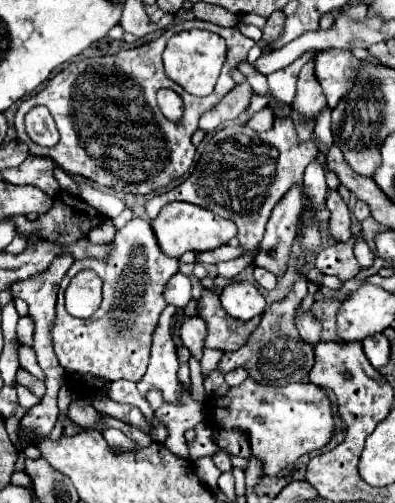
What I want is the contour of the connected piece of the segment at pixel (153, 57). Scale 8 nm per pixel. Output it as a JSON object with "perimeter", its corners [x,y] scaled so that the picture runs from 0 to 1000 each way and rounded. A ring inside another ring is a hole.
{"perimeter":[[[486,40],[430,52],[405,76],[329,99],[309,99],[289,111],[243,111],[228,119],[182,123],[172,135],[127,155],[111,179],[101,179],[46,215],[46,274],[76,290],[76,270],[51,243],[61,239],[61,227],[71,227],[86,211],[116,211],[147,247],[152,282],[132,294],[96,290],[96,298],[76,298],[86,310],[132,310],[132,318],[147,322],[162,342],[182,350],[208,350],[263,374],[334,386],[385,386],[476,342],[491,318],[486,266],[501,254],[506,231],[527,223],[542,207],[552,207],[557,195],[597,171],[597,163],[587,159],[587,139],[623,119],[638,91],[643,80],[623,76],[603,56],[562,56],[532,44]],[[466,56],[537,60],[557,68],[577,87],[572,127],[532,191],[496,195],[415,147],[410,99],[425,76]],[[405,175],[430,175],[451,183],[451,191],[466,199],[466,231],[451,243],[425,239],[405,223],[395,207],[395,183]]]}

